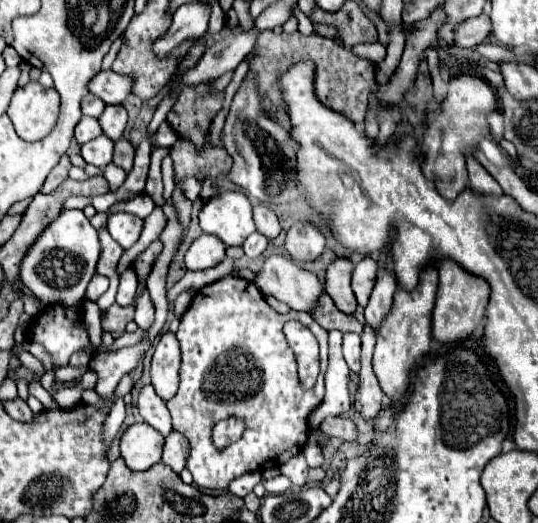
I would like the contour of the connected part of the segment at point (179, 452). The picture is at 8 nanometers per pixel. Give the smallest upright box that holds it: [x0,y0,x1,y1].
[162,432,190,474]

